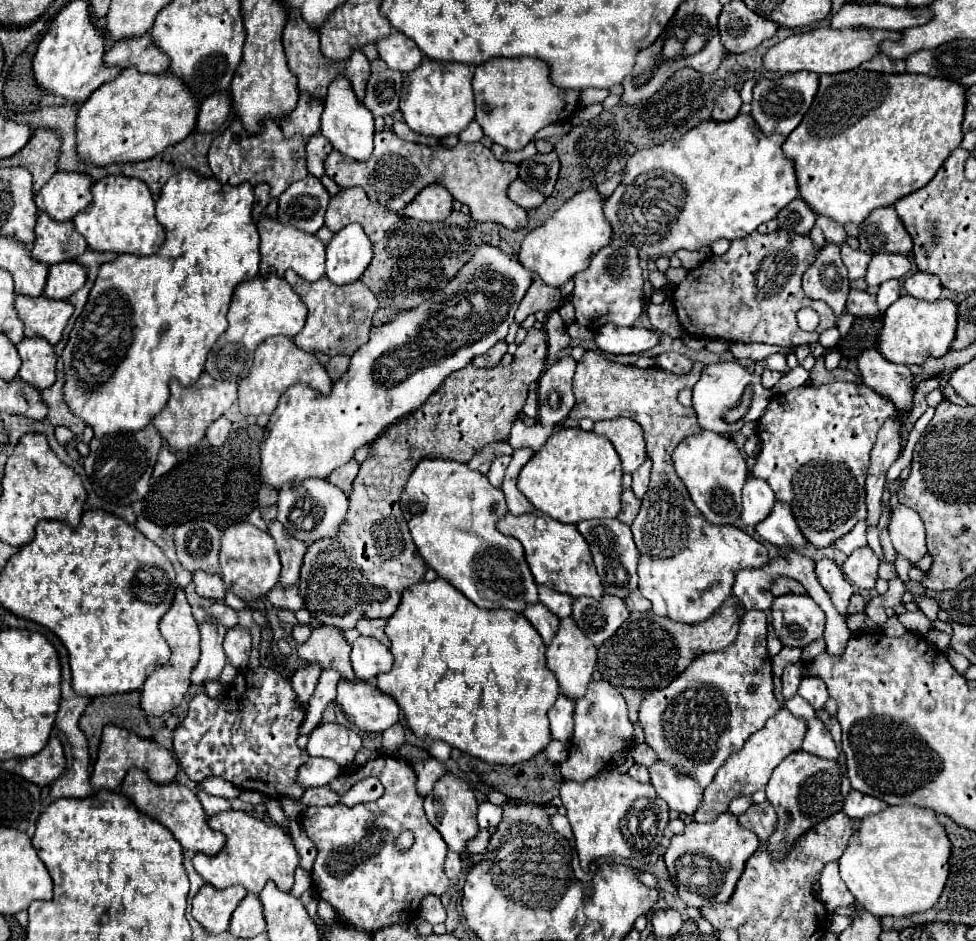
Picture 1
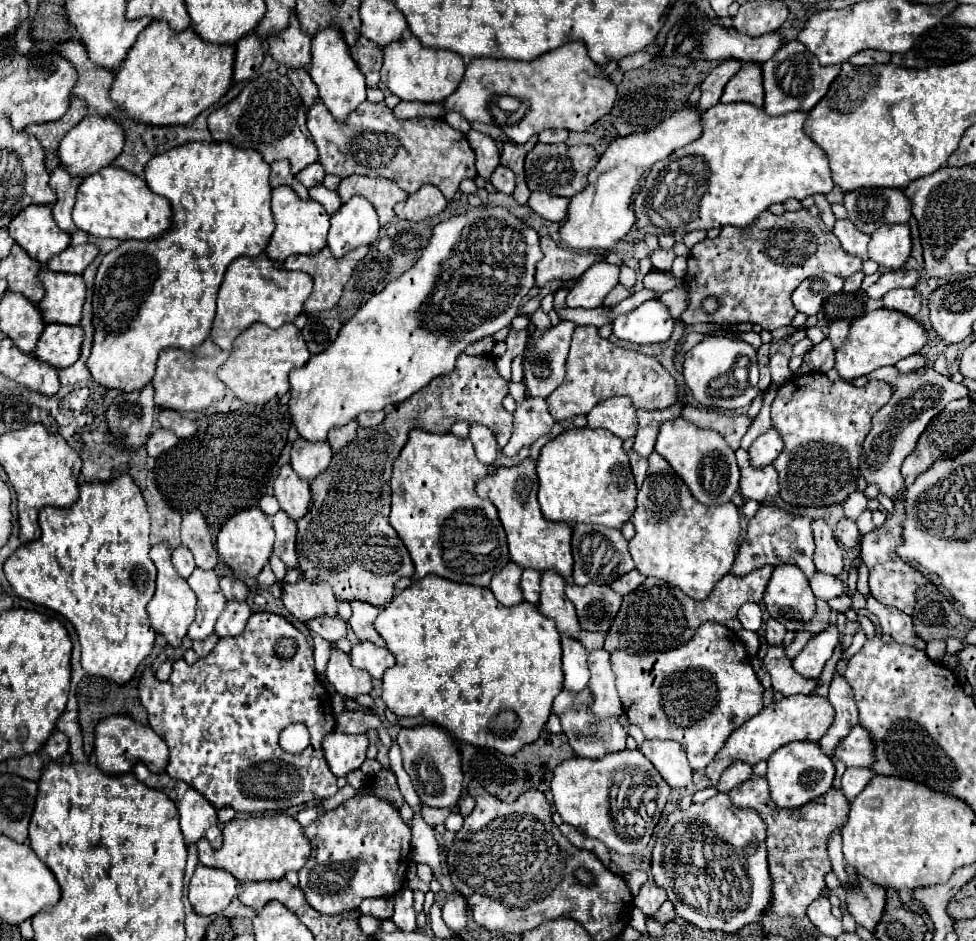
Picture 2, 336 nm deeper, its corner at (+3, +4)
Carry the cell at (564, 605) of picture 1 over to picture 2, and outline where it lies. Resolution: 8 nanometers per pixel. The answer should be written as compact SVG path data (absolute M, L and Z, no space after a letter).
M524 570L522 582L520 582L526 602L530 602L534 606L538 606L538 602L540 602L540 576L542 576L542 572L538 572L538 570Z

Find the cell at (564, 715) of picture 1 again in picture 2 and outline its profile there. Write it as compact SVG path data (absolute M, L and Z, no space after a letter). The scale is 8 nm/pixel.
M562 634L562 670L564 670L564 690L570 694L580 694L590 680L590 670L586 664L586 650L580 640L564 638Z

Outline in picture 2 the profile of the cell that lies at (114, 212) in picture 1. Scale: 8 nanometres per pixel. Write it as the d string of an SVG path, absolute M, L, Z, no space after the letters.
M106 166L88 176L78 188L72 210L72 220L80 230L96 238L118 238L120 242L158 238L172 226L170 218L172 210L166 198L152 194L144 180L116 166Z

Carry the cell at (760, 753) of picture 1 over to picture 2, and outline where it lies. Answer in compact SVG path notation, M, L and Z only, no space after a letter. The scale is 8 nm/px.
M796 694L796 696L788 696L782 698L780 702L772 702L770 706L766 706L760 714L752 716L748 722L744 722L744 726L740 726L738 730L734 730L728 738L728 742L724 744L724 748L716 754L714 762L706 766L706 782L710 786L716 786L722 772L734 764L734 762L746 762L750 766L758 764L760 760L768 760L772 756L772 752L776 752L780 746L796 742L796 740L808 740L808 742L820 742L820 738L826 734L828 726L832 724L834 718L834 710L832 704L822 698L822 696L804 696L804 694Z

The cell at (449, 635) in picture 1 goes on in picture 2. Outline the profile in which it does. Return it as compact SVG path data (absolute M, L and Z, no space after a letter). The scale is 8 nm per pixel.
M424 576L420 582L414 582L410 588L402 590L376 618L376 630L382 634L382 638L386 640L386 648L394 654L396 664L392 668L388 668L384 672L382 678L382 700L388 706L388 710L392 710L396 716L424 716L430 722L440 724L442 728L446 728L454 738L468 742L472 746L480 746L480 748L492 748L498 750L502 754L516 754L524 744L534 742L544 724L548 722L550 710L552 710L552 702L556 698L556 694L560 694L560 686L562 686L562 646L560 646L560 634L556 630L554 622L548 622L548 618L544 618L536 606L522 602L518 606L506 608L502 606L494 594L488 588L480 588L480 586L470 586L470 584L458 584L440 576Z

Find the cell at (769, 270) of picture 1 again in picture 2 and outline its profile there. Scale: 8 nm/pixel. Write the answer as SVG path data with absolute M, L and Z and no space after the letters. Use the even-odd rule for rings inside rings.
M806 208L784 212L782 216L766 210L752 230L732 230L732 226L724 226L714 240L702 240L690 250L686 272L688 308L680 318L686 324L750 322L760 324L766 330L774 330L792 324L796 308L790 294L802 280L822 273L846 279L858 270L862 270L862 260L846 254L838 238ZM710 294L720 298L720 308L708 316L702 314L700 302Z

